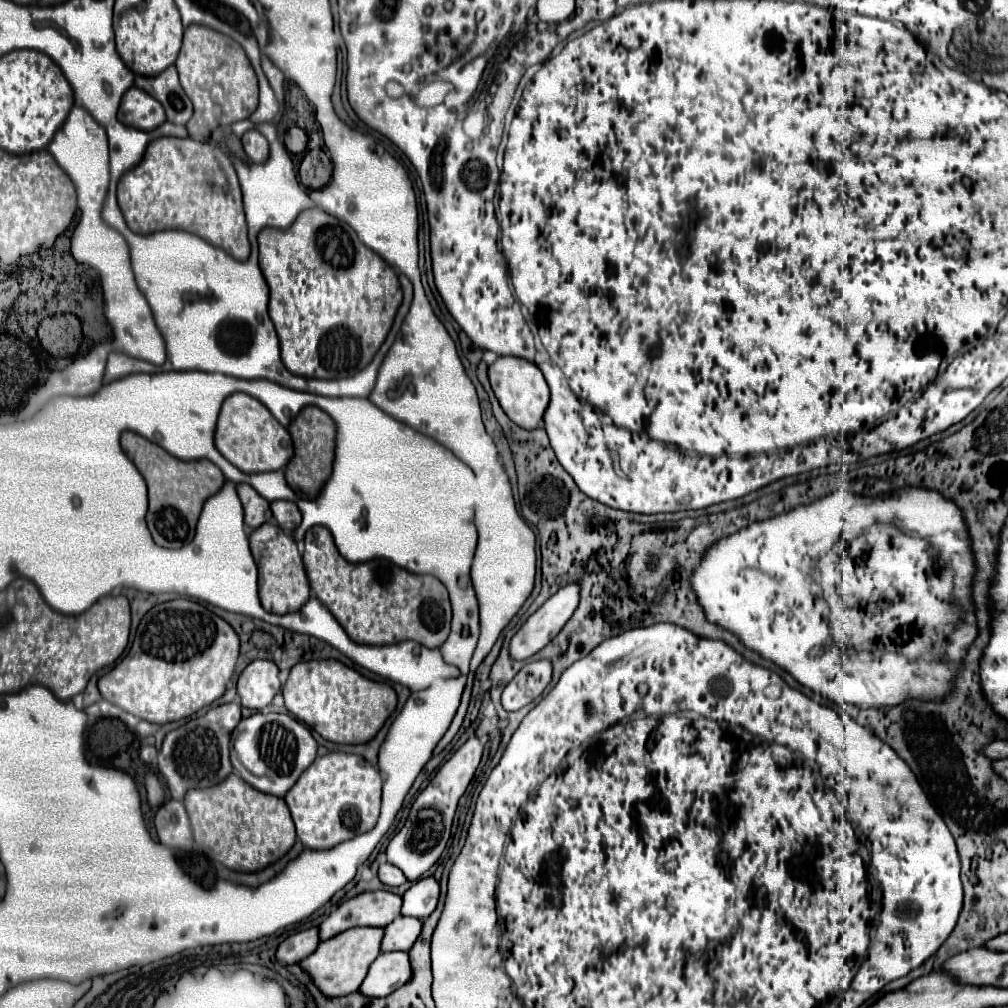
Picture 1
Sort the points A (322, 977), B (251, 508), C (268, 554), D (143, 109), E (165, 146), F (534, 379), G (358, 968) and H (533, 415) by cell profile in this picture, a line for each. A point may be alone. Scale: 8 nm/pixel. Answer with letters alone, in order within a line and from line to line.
A G
B
C
D
E
F H

